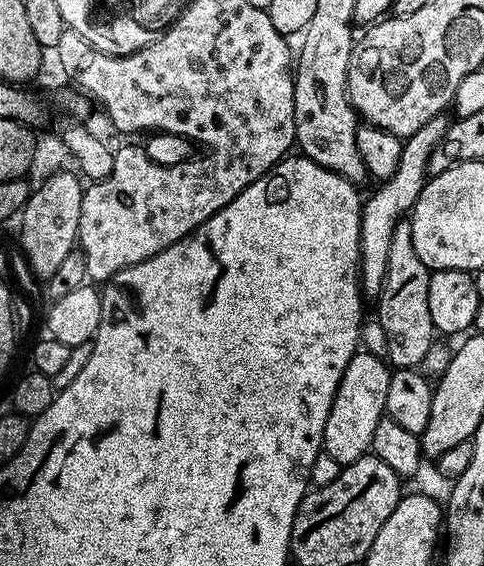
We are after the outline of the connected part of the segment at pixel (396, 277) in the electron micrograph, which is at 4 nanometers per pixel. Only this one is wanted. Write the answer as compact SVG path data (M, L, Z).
M409 220L396 223L392 243L388 246L388 267L382 289L377 295L378 325L386 336L384 357L394 369L412 369L421 366L428 347L436 340L432 315L428 312L428 283L432 270L416 255L412 244L412 227Z

